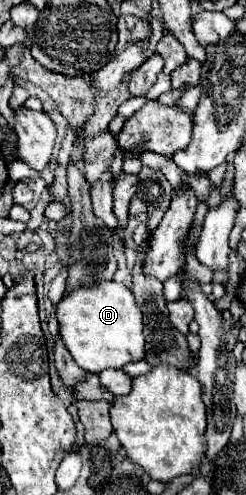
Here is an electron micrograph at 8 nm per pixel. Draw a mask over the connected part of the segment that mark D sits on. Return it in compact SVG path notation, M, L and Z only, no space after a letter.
M95 283L93 287L79 287L65 295L57 305L57 319L59 319L59 333L63 343L73 355L73 361L87 373L99 375L103 369L121 369L127 363L137 363L145 359L145 337L143 337L143 315L137 307L133 293L123 283Z

